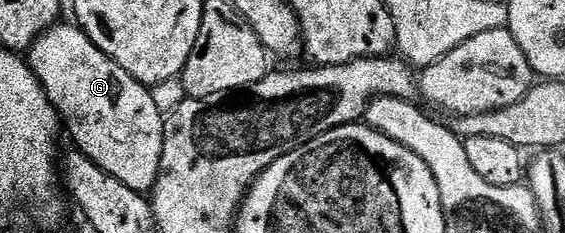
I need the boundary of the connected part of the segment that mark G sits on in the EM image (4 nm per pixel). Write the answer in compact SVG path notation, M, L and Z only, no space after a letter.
M60 22L49 29L31 48L29 63L35 77L41 82L45 94L57 111L59 119L65 125L65 132L71 135L76 149L84 152L101 170L113 174L117 182L125 182L129 190L150 193L159 177L161 154L163 153L163 126L165 114L157 110L151 97L151 88L137 82L115 60L109 59L83 29L74 23Z

